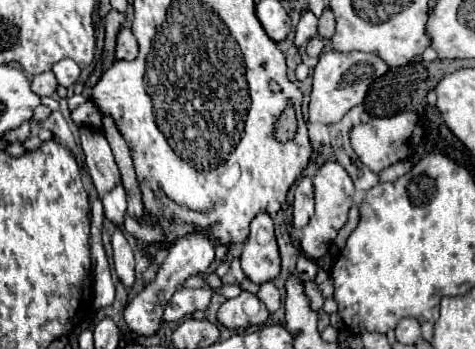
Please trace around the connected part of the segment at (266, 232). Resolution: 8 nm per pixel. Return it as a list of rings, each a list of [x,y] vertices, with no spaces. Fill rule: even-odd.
[[[260,212],[250,224],[250,236],[242,250],[242,270],[254,284],[264,284],[280,274],[280,252],[270,214]]]

